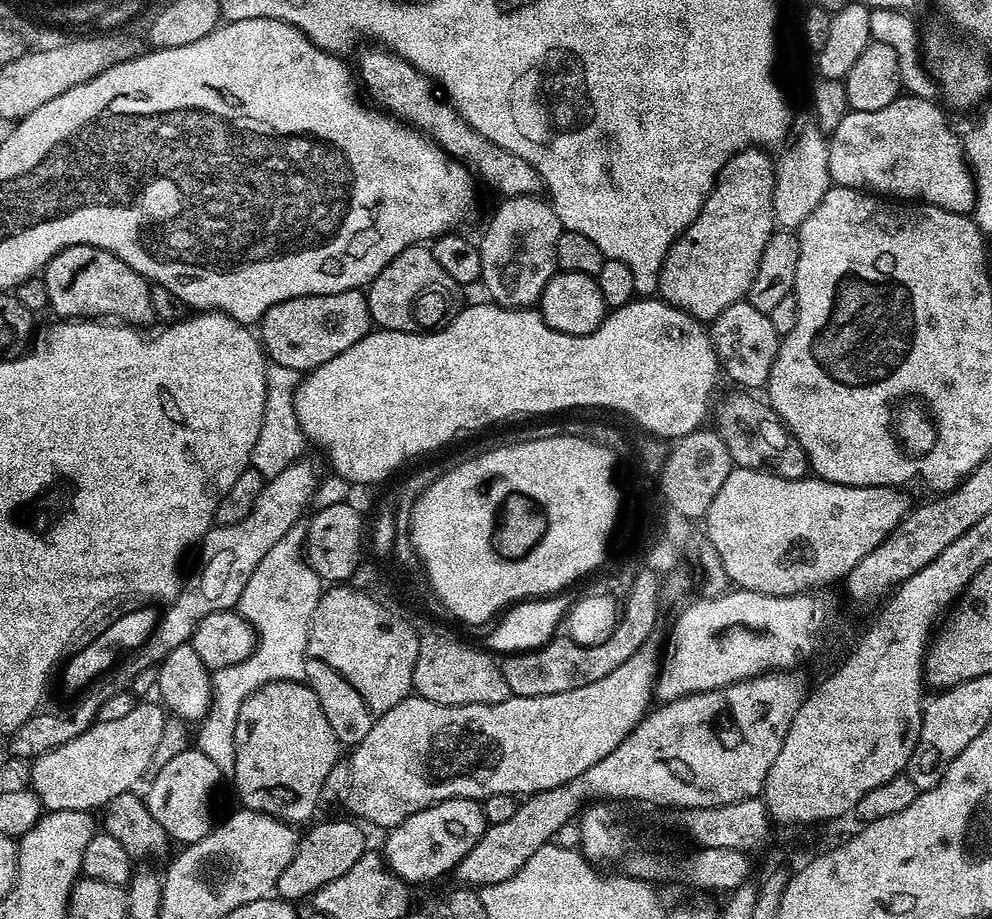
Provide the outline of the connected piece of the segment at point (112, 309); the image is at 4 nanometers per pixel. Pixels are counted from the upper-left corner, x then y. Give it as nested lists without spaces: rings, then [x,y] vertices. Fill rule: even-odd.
[[[70,246],[56,255],[42,270],[46,282],[48,308],[57,312],[60,318],[115,318],[133,326],[144,326],[147,320],[153,319],[150,302],[150,284],[144,277],[139,276],[122,258],[102,250],[98,246]]]

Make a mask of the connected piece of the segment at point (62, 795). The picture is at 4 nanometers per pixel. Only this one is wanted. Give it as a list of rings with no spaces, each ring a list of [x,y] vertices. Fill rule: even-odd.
[[[148,702],[133,703],[130,714],[122,718],[102,722],[97,719],[85,732],[78,734],[78,738],[70,738],[70,742],[62,742],[54,750],[37,756],[30,764],[30,787],[39,798],[41,805],[47,811],[78,810],[91,813],[92,808],[103,809],[110,802],[110,798],[123,792],[133,791],[136,783],[149,775],[152,768],[154,750],[158,750],[158,742],[162,742],[162,730],[166,719],[166,712],[159,703],[144,704]]]

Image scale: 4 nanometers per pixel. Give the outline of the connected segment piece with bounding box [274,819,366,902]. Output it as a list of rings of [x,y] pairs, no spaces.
[[[355,819],[352,820],[324,820],[321,824],[313,823],[307,829],[309,832],[305,831],[301,835],[294,858],[290,858],[290,866],[286,866],[282,874],[278,874],[274,892],[279,899],[297,902],[303,896],[304,899],[311,898],[319,888],[326,886],[326,882],[342,878],[342,874],[346,874],[346,870],[350,870],[350,866],[354,866],[354,862],[364,856],[364,832],[359,828],[361,825]]]

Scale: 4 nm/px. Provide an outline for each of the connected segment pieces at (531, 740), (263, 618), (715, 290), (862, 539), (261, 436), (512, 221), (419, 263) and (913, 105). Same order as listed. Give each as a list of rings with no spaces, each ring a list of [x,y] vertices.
[[[648,646],[640,648],[633,656],[626,658],[626,662],[622,662],[622,666],[618,666],[618,670],[606,674],[606,678],[598,678],[598,682],[590,682],[586,686],[574,690],[562,690],[562,694],[511,695],[506,702],[463,704],[462,706],[446,706],[438,702],[430,702],[426,698],[415,694],[408,695],[402,702],[398,702],[398,706],[394,706],[394,710],[386,710],[386,714],[382,714],[382,718],[378,718],[378,722],[374,722],[370,734],[366,734],[366,738],[362,738],[351,749],[350,796],[352,792],[352,808],[357,812],[355,815],[361,821],[369,820],[370,823],[384,828],[383,830],[391,830],[406,818],[410,818],[410,814],[418,814],[418,810],[426,810],[431,804],[437,804],[443,800],[466,798],[467,800],[482,802],[490,794],[510,794],[511,796],[531,794],[542,790],[550,790],[554,786],[562,786],[566,782],[570,782],[570,778],[578,778],[578,774],[582,774],[582,770],[590,770],[590,766],[594,766],[594,762],[606,758],[606,754],[610,754],[610,750],[614,750],[614,746],[618,746],[618,742],[626,739],[634,730],[637,722],[644,719],[649,711],[654,700],[654,687],[658,671],[657,653],[655,656],[650,649],[651,647]]]
[[[300,526],[289,530],[270,549],[266,558],[258,562],[254,574],[250,574],[250,582],[246,582],[246,590],[242,590],[238,611],[251,622],[256,631],[256,649],[240,664],[218,668],[211,673],[212,707],[204,719],[199,721],[197,728],[200,729],[197,732],[195,729],[194,744],[198,751],[210,758],[210,762],[214,762],[214,766],[218,766],[221,777],[231,778],[234,774],[234,726],[244,699],[270,682],[303,681],[306,677],[306,646],[312,615],[320,601],[322,581],[304,559],[304,534],[305,529]]]
[[[759,147],[743,148],[726,162],[726,166],[716,176],[712,192],[706,198],[702,210],[686,226],[684,233],[672,243],[660,271],[659,299],[666,304],[681,308],[694,320],[711,322],[716,316],[726,310],[726,306],[737,304],[745,299],[750,290],[750,282],[758,268],[758,258],[766,248],[766,242],[772,236],[775,218],[772,195],[774,194],[776,169],[773,157],[767,156],[767,151]]]
[[[736,466],[714,494],[702,524],[708,527],[706,537],[718,550],[725,574],[737,589],[767,596],[798,596],[816,589],[818,584],[843,581],[870,550],[900,526],[910,511],[910,503],[900,492],[896,486],[842,486],[812,474],[803,480],[791,480]]]
[[[273,363],[267,365],[267,370],[266,410],[262,414],[262,428],[258,430],[258,442],[254,442],[250,464],[265,478],[271,478],[305,455],[306,437],[298,426],[298,414],[294,410],[294,394],[302,379],[301,373]]]
[[[510,196],[501,199],[496,213],[488,220],[484,228],[484,237],[479,237],[480,257],[482,258],[482,274],[480,280],[488,291],[487,299],[502,308],[532,308],[537,303],[550,278],[557,271],[556,247],[561,234],[558,214],[547,199],[540,200],[535,196]]]
[[[423,243],[402,250],[366,288],[373,325],[390,332],[430,332],[447,324],[461,307],[460,292]]]
[[[901,94],[896,97],[894,102],[890,102],[890,106],[882,106],[882,110],[870,110],[869,112],[854,112],[849,110],[842,118],[842,122],[838,122],[838,126],[831,132],[830,139],[828,140],[831,183],[842,188],[858,188],[862,192],[875,194],[881,198],[895,198],[900,202],[933,204],[951,212],[971,213],[976,207],[976,181],[964,155],[964,146],[961,137],[959,135],[956,137],[952,133],[952,128],[948,125],[948,120],[944,117],[943,110],[935,104],[936,102],[935,99],[926,96]]]

